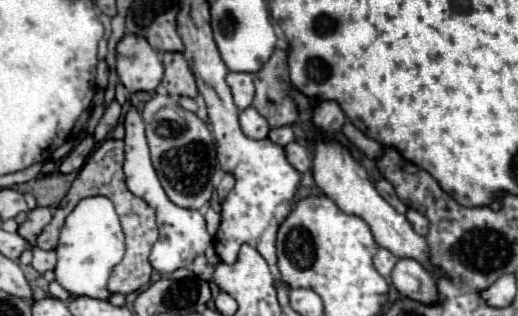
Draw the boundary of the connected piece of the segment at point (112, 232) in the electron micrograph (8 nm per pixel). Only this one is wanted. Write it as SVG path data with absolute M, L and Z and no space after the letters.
M86 197L82 199L76 209L68 215L60 243L56 247L58 265L54 269L56 281L70 291L74 297L94 297L94 299L108 299L110 291L106 287L110 271L116 263L120 263L124 255L124 233L114 211L114 205L106 197Z

